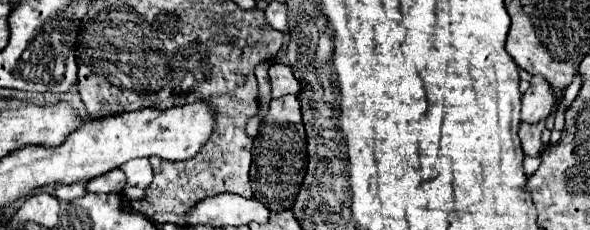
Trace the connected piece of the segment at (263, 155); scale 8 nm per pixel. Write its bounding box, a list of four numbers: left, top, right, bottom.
[251,96,307,214]

